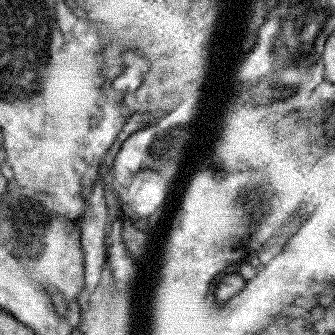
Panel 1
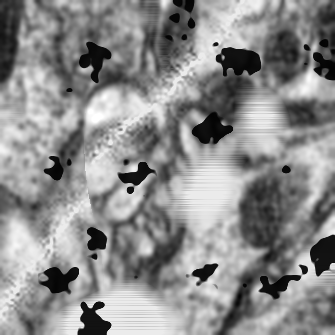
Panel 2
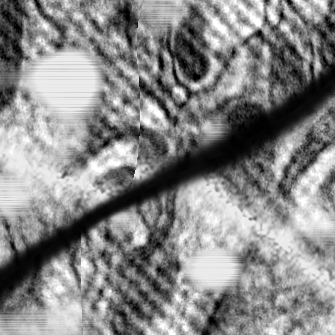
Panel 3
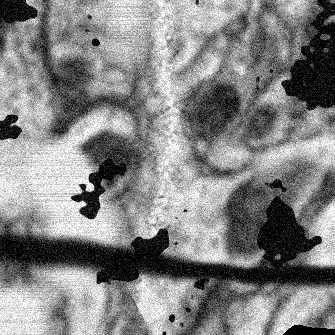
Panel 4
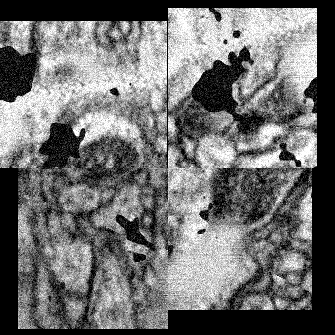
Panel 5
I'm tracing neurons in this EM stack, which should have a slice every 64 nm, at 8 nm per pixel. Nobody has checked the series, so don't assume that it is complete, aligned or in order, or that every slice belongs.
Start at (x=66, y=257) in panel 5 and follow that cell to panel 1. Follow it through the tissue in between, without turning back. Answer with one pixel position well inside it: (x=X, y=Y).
(x=62, y=264)

